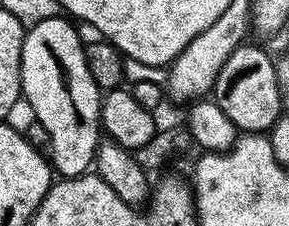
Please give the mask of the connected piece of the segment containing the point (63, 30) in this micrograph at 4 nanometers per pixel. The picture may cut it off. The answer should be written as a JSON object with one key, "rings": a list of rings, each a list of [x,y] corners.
{"rings":[[[62,16],[49,18],[48,20],[40,20],[35,26],[29,27],[29,29],[25,31],[22,40],[22,98],[24,102],[30,105],[31,112],[38,117],[39,124],[46,129],[46,134],[50,137],[50,154],[48,150],[48,158],[52,163],[53,169],[57,171],[57,173],[59,170],[59,175],[61,175],[62,178],[79,178],[81,174],[87,173],[87,171],[95,165],[98,143],[100,141],[100,108],[102,107],[102,94],[97,84],[92,80],[92,72],[88,72],[84,42],[83,39],[78,39],[78,34],[74,31],[73,25],[75,26],[73,21],[67,20]]]}

